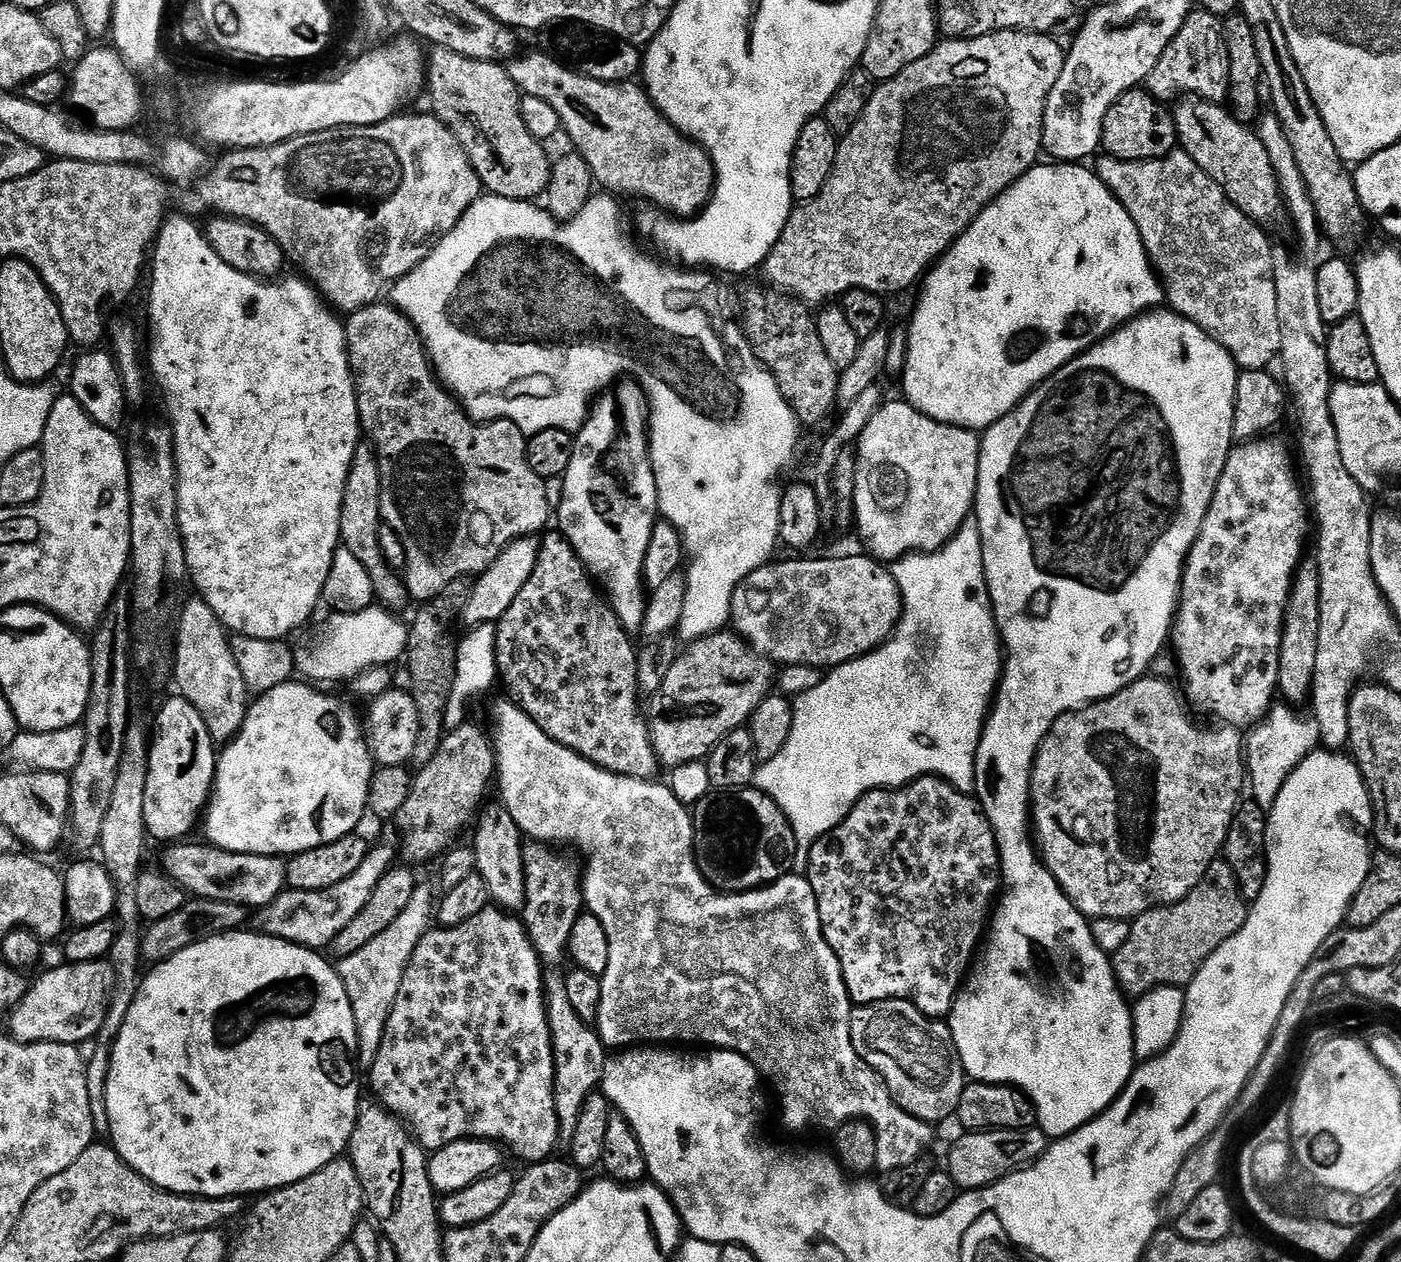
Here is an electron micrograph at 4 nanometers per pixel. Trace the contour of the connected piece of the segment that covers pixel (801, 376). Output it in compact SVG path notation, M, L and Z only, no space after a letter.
M752 288L744 296L744 337L752 353L780 385L782 398L792 407L797 421L804 426L820 424L838 404L838 369L826 358L822 342L818 342L816 321L808 317L809 309L790 296L764 288Z

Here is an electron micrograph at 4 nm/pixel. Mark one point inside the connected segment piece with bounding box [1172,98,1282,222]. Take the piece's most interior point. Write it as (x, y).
(1229, 150)

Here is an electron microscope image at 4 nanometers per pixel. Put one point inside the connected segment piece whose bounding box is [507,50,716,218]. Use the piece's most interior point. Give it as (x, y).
(631, 148)

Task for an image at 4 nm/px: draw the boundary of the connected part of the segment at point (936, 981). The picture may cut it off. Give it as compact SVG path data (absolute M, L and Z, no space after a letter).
M922 776L902 788L868 792L852 807L848 817L837 828L830 830L812 844L812 848L806 853L806 860L806 875L814 890L814 898L818 902L818 914L824 927L824 937L838 958L846 990L853 1005L867 1006L878 1004L881 1000L905 1000L913 1004L923 1016L947 1017L952 1010L956 993L960 991L961 983L973 963L972 951L975 950L976 943L978 948L985 935L998 889L1002 884L999 870L1000 851L996 849L996 835L993 834L990 822L984 817L984 810L979 803L969 793L959 792L948 781L935 776Z

